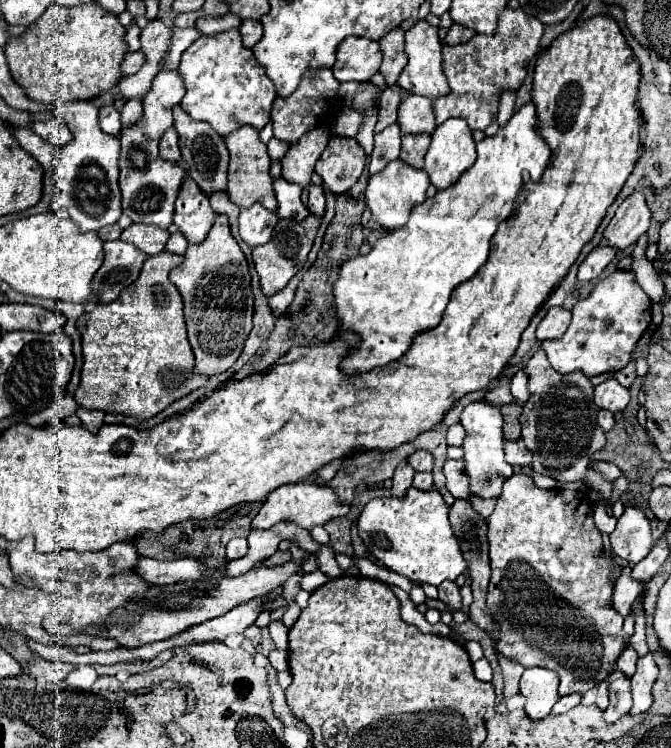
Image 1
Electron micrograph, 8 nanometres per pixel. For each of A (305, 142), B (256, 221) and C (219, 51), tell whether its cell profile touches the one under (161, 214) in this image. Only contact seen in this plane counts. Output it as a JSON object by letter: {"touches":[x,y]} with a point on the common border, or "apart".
{"A":"apart","B":"apart","C":{"touches":[183,83]}}

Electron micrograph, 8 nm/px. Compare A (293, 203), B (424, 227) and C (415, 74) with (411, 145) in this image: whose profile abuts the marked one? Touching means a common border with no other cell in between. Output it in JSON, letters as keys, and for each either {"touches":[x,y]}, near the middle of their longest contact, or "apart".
{"A":"apart","B":"apart","C":"apart"}

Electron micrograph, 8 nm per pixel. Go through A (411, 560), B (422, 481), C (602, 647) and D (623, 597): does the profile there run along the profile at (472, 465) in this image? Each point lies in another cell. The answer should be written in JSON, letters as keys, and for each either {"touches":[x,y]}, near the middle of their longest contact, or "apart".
{"A":"apart","B":"apart","C":{"touches":[503,485]},"D":"apart"}

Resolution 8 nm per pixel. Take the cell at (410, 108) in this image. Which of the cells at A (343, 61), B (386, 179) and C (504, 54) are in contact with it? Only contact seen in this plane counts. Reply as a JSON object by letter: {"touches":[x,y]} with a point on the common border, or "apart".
{"A":"apart","B":"apart","C":{"touches":[434,113]}}

